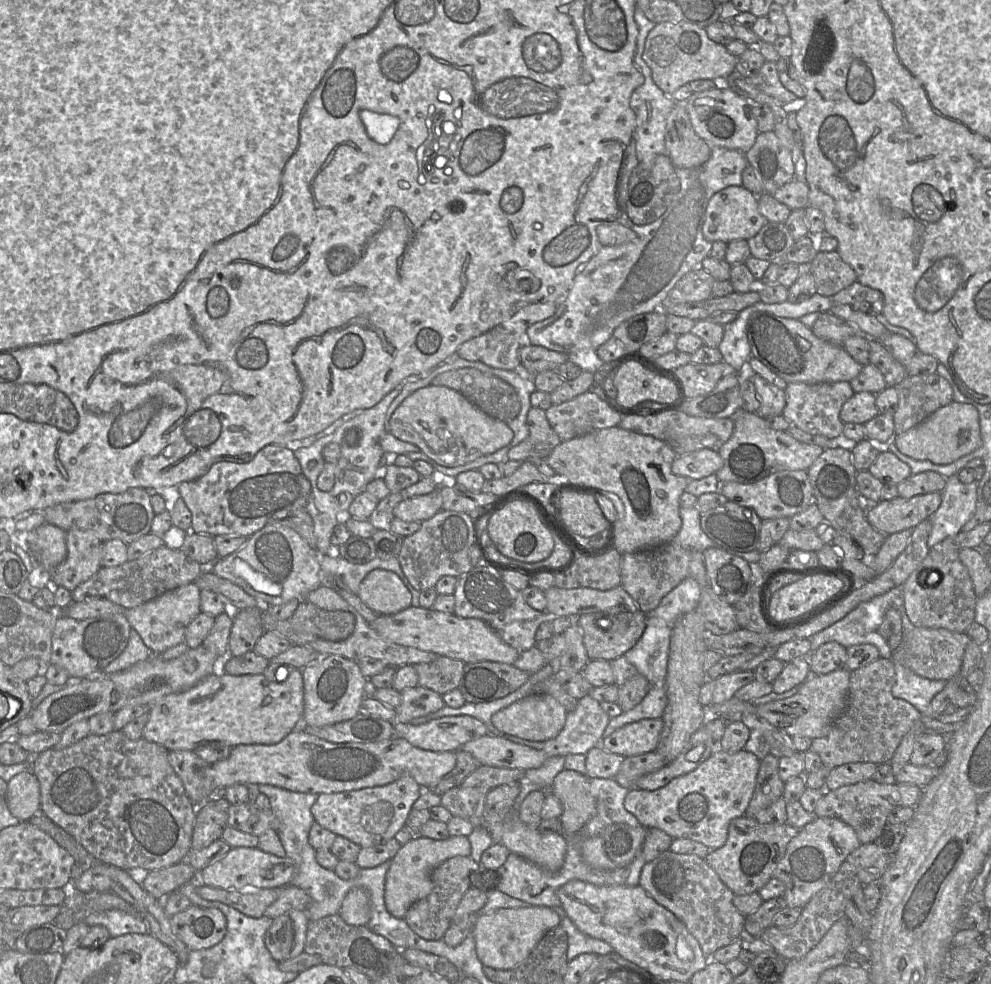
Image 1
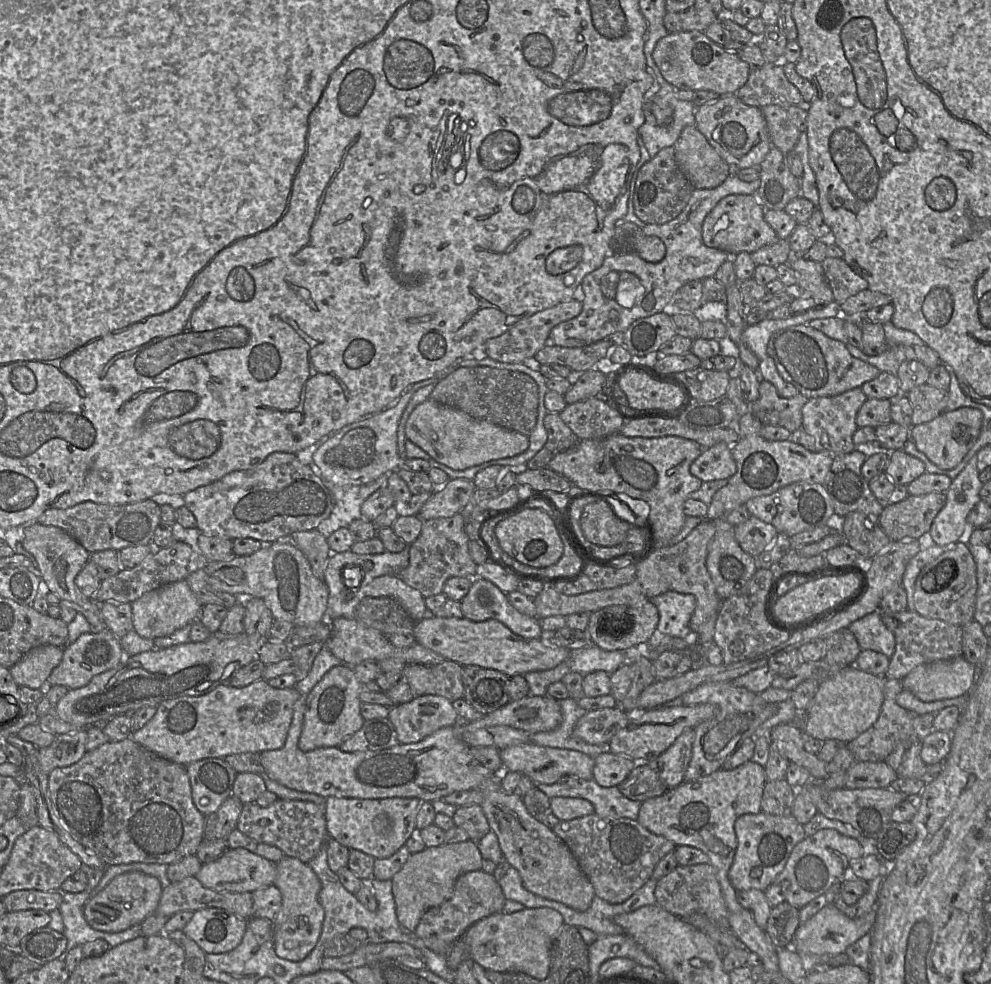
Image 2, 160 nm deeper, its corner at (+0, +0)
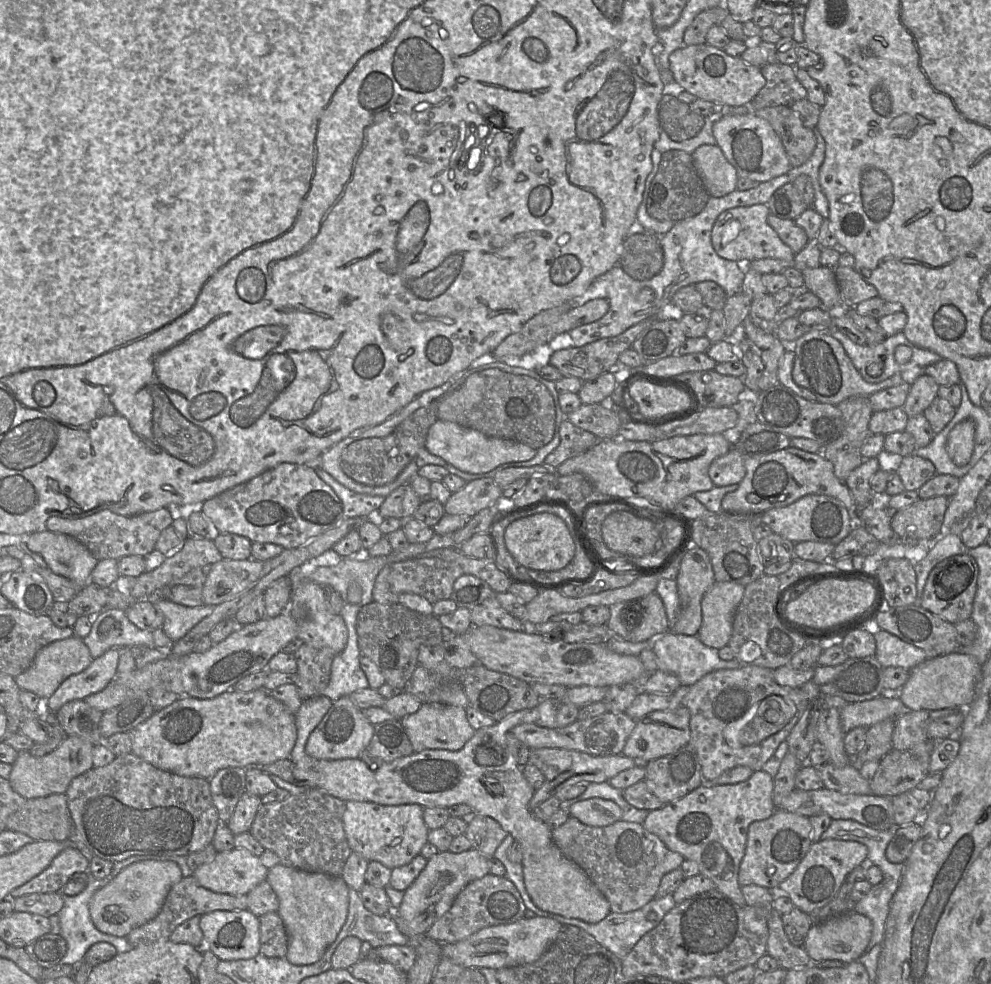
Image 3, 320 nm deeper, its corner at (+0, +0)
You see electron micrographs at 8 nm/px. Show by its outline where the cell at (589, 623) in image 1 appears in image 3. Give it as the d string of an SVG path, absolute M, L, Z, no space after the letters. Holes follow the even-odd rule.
M656 592L630 602L628 606L628 612L632 615L632 626L622 639L638 643L669 630L663 601Z

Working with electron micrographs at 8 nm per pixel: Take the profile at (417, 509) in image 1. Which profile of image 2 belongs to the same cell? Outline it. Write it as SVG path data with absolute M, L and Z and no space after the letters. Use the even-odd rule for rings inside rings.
M450 479L444 486L435 486L418 516L423 521L452 517L463 511L476 489L472 480Z

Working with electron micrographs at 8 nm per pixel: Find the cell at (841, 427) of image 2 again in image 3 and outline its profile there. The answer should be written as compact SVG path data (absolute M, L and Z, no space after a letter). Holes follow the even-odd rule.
M862 396L844 400L837 407L843 415L844 430L838 439L821 447L821 454L833 464L836 477L845 483L849 474L864 461L861 447L871 435L869 421L874 411L869 398Z

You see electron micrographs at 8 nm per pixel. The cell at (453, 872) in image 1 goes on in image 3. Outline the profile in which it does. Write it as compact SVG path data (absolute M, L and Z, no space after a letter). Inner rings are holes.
M489 873L467 884L451 908L432 924L425 935L439 943L456 943L482 928L514 923L525 917L526 909L520 893L509 879Z

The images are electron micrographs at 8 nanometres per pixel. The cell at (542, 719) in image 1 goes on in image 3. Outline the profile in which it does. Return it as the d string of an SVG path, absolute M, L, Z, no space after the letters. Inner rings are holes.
M320 695L303 700L295 713L297 739L289 759L303 769L319 773L319 787L316 789L343 801L383 805L419 804L423 808L466 804L474 813L495 819L521 845L524 884L538 908L587 923L600 922L611 912L606 897L585 871L561 852L547 824L529 809L532 799L529 783L515 756L510 752L500 756L480 748L480 744L490 741L492 737L512 737L511 730L515 726L533 722L533 710L520 710L494 725L475 730L472 738L460 750L426 749L389 763L369 765L360 758L324 760L306 753L305 746L310 734L332 704L330 698Z

